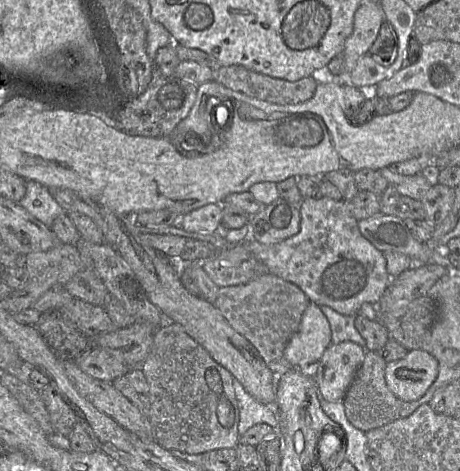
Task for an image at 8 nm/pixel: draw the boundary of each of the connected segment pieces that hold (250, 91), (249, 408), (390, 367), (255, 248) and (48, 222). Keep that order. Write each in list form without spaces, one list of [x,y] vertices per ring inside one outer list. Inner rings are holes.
[[[240,65],[219,66],[214,69],[213,81],[249,97],[279,105],[296,105],[308,101],[318,85],[312,76],[290,82]]]
[[[234,377],[233,387],[240,413],[239,435],[244,435],[249,428],[260,423],[271,426],[275,431],[279,423],[276,405],[268,406],[255,400]]]
[[[410,350],[399,360],[386,364],[388,389],[400,400],[411,402],[421,398],[434,383],[438,361],[424,350]]]
[[[329,197],[303,198],[299,203],[299,212],[300,230],[297,234],[276,244],[262,244],[250,237],[239,244],[245,244],[267,266],[269,273],[297,285],[317,305],[326,305],[340,314],[355,316],[364,302],[378,304],[391,281],[386,258],[361,234],[358,220],[352,216],[348,202]]]
[[[34,180],[26,181],[26,193],[19,203],[49,228],[58,216],[66,212],[49,188]]]

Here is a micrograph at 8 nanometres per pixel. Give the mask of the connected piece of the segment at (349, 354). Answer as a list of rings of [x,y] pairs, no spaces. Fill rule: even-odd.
[[[342,341],[326,348],[315,375],[317,387],[326,401],[343,401],[365,352],[365,347],[352,341]]]

